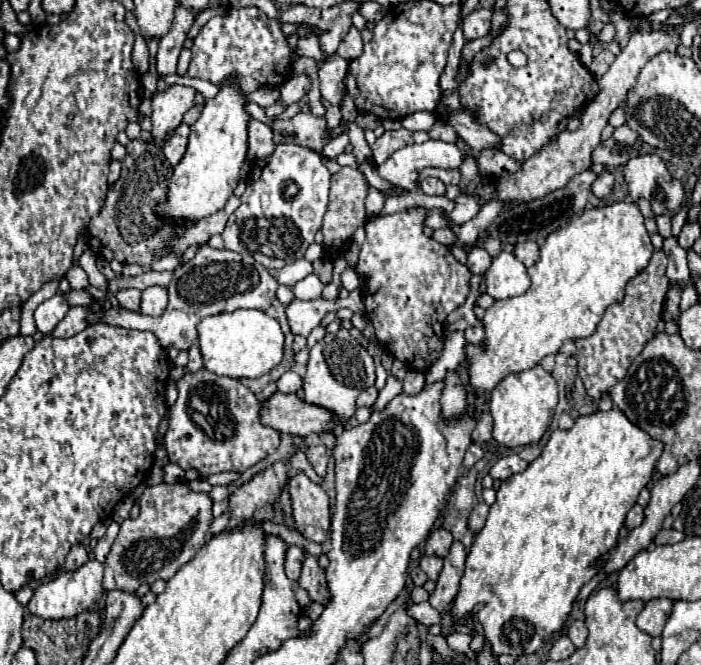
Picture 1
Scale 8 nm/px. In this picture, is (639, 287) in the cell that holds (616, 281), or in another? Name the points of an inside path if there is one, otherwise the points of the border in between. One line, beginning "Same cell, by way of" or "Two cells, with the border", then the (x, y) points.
Two cells, with the border (576, 341), (580, 338), (592, 336), (598, 324), (602, 321), (606, 310), (612, 304), (620, 303), (624, 299), (628, 282), (646, 269), (655, 251)

